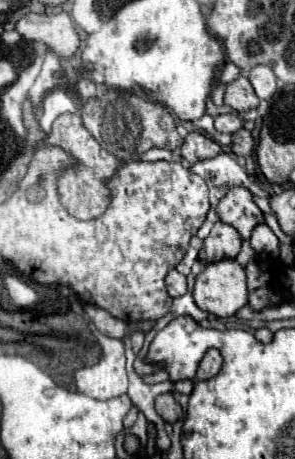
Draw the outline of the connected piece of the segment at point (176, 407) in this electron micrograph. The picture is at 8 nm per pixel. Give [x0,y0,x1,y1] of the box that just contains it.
[155,393,181,423]

